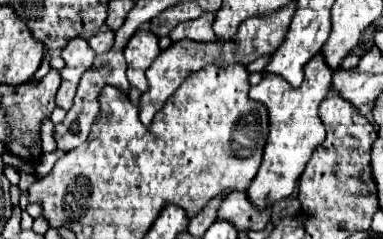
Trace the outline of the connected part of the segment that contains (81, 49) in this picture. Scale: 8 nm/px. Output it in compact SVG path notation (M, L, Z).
M73 38L69 44L61 50L61 58L65 60L65 66L61 70L61 86L57 92L57 108L69 110L73 106L73 96L77 92L77 84L83 76L85 70L93 64L95 52L89 48L87 40L83 38Z

